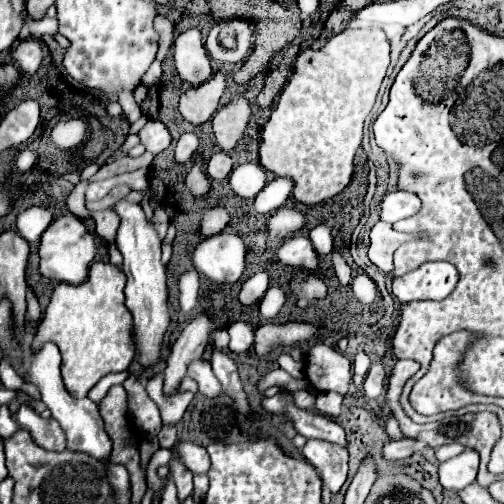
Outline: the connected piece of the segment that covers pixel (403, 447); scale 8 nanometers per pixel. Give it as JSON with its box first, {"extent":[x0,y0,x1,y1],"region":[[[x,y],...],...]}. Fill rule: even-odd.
{"extent":[382,438,414,462],"region":[[[404,438],[400,442],[386,442],[382,446],[382,458],[386,458],[388,462],[408,458],[412,452],[414,452],[414,440],[410,438]]]}

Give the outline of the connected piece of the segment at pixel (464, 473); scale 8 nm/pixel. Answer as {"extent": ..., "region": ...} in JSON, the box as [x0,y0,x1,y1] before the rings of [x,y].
{"extent":[440,448,478,492],"region":[[[466,448],[462,454],[440,464],[440,482],[444,488],[458,492],[468,484],[476,482],[478,474],[478,452]]]}

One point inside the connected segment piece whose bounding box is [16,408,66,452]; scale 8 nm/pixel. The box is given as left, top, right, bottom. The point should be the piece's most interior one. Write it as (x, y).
(46, 433)

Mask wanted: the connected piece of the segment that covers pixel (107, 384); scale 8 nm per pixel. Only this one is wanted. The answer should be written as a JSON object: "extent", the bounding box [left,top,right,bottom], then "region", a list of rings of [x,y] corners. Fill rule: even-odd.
{"extent":[87,370,128,404],"region":[[[128,370],[106,375],[89,391],[87,397],[99,404],[112,386],[122,384],[128,376]]]}

